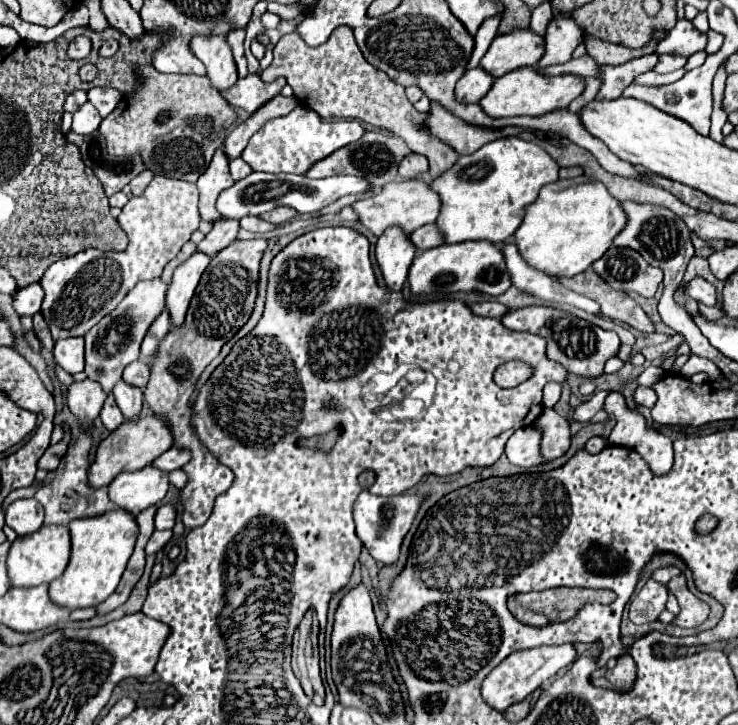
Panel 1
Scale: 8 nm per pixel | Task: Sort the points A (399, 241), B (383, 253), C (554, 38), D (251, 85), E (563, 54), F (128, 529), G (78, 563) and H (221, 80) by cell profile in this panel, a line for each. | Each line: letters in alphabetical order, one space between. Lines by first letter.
A B
C E
D
F G
H

